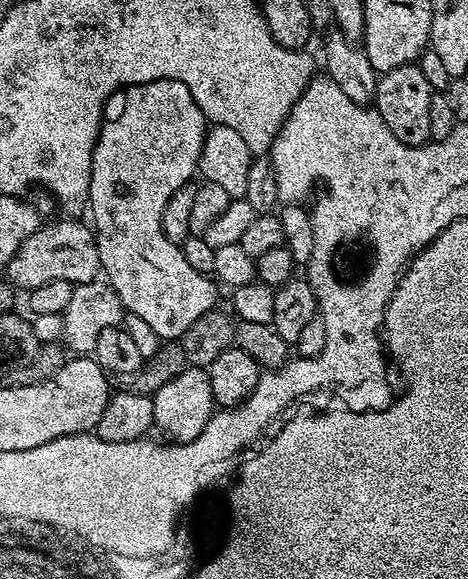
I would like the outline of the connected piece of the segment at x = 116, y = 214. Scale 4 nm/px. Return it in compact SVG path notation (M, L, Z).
M155 79L148 84L118 90L108 98L92 154L87 206L92 207L90 223L96 232L100 266L105 272L112 271L110 282L115 288L132 287L131 310L144 321L164 326L162 335L168 341L179 340L198 317L217 306L217 284L205 272L194 269L194 265L186 261L181 244L172 243L162 229L162 209L166 209L166 201L174 197L179 187L193 182L197 174L204 136L209 128L202 109L198 109L198 101L190 97L190 89L182 85L182 81Z

